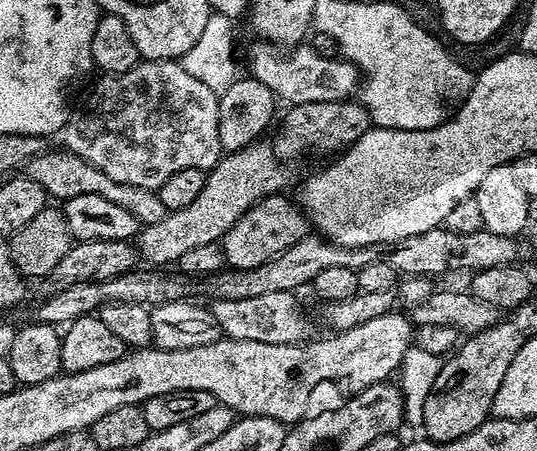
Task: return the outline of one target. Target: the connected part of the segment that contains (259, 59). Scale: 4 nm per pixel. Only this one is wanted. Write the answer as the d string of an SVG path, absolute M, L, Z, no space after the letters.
M255 41L251 47L250 74L261 81L261 85L269 85L275 96L282 102L284 99L284 104L287 105L350 99L356 94L357 84L361 79L360 69L342 57L321 57L321 53L317 53L309 45L300 45L286 53L280 53L266 41Z

